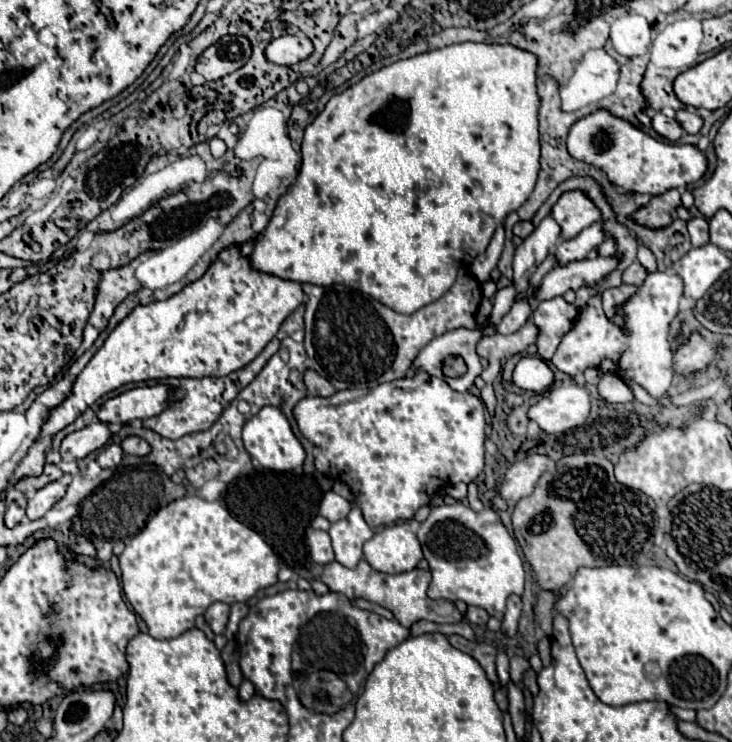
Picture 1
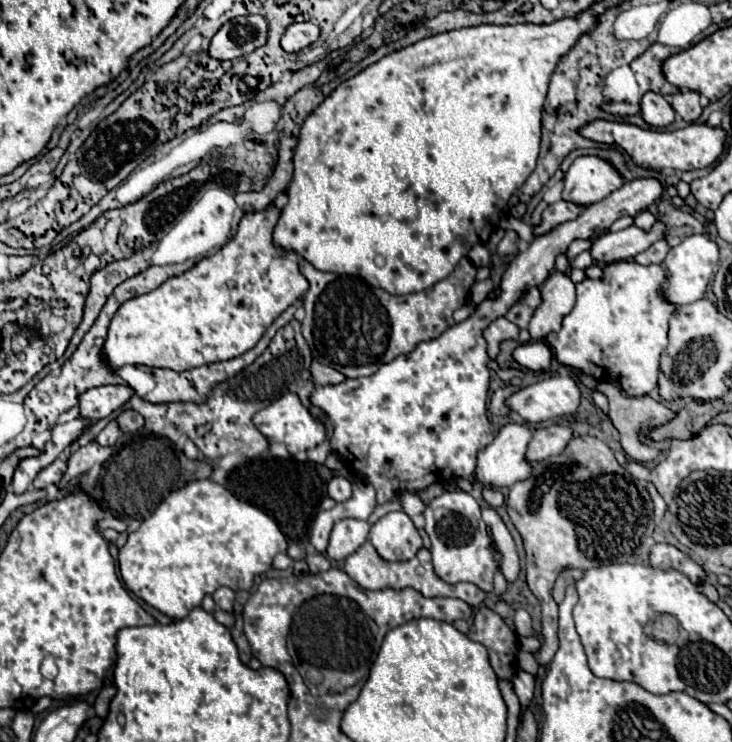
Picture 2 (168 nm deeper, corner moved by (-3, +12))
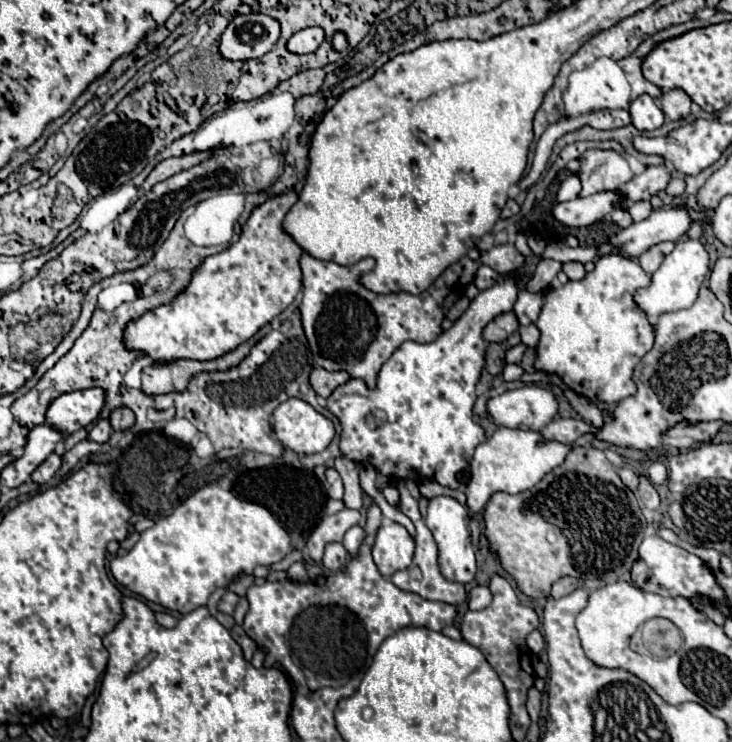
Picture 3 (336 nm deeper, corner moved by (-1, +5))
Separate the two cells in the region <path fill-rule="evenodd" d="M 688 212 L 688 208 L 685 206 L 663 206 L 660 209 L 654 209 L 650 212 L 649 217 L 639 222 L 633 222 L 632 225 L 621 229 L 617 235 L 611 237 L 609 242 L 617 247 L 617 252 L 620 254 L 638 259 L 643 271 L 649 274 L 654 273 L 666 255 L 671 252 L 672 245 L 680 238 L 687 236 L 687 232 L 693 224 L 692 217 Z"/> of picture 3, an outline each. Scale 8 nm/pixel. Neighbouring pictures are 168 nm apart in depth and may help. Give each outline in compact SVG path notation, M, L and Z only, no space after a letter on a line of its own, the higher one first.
M685 206L654 209L649 217L621 229L609 242L617 247L620 254L638 259L644 251L658 243L674 244L680 238L685 238L693 224L688 212Z
M671 242L658 243L644 251L638 258L642 270L649 274L654 273L662 264L663 259L666 258L666 255L671 252L672 245Z

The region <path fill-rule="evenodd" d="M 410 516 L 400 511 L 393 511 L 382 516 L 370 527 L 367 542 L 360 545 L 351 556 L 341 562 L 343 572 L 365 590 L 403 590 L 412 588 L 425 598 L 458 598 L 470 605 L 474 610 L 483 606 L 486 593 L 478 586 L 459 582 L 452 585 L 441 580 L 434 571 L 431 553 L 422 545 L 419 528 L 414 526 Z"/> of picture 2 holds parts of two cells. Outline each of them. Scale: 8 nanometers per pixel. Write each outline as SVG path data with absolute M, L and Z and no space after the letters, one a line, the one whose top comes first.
M403 510L390 512L370 527L367 541L387 562L412 560L423 548L419 528L414 525Z
M367 541L364 545L360 545L360 548L356 549L356 552L348 556L345 561L341 562L341 567L349 578L352 578L354 582L365 590L375 591L388 588L391 590L403 590L412 588L421 596L425 596L425 598L458 598L458 600L466 602L474 610L483 606L484 600L486 600L486 593L474 584L459 582L452 585L441 580L434 571L431 553L424 547L417 552L416 557L413 557L412 560L387 562L387 560L378 555L376 548Z

